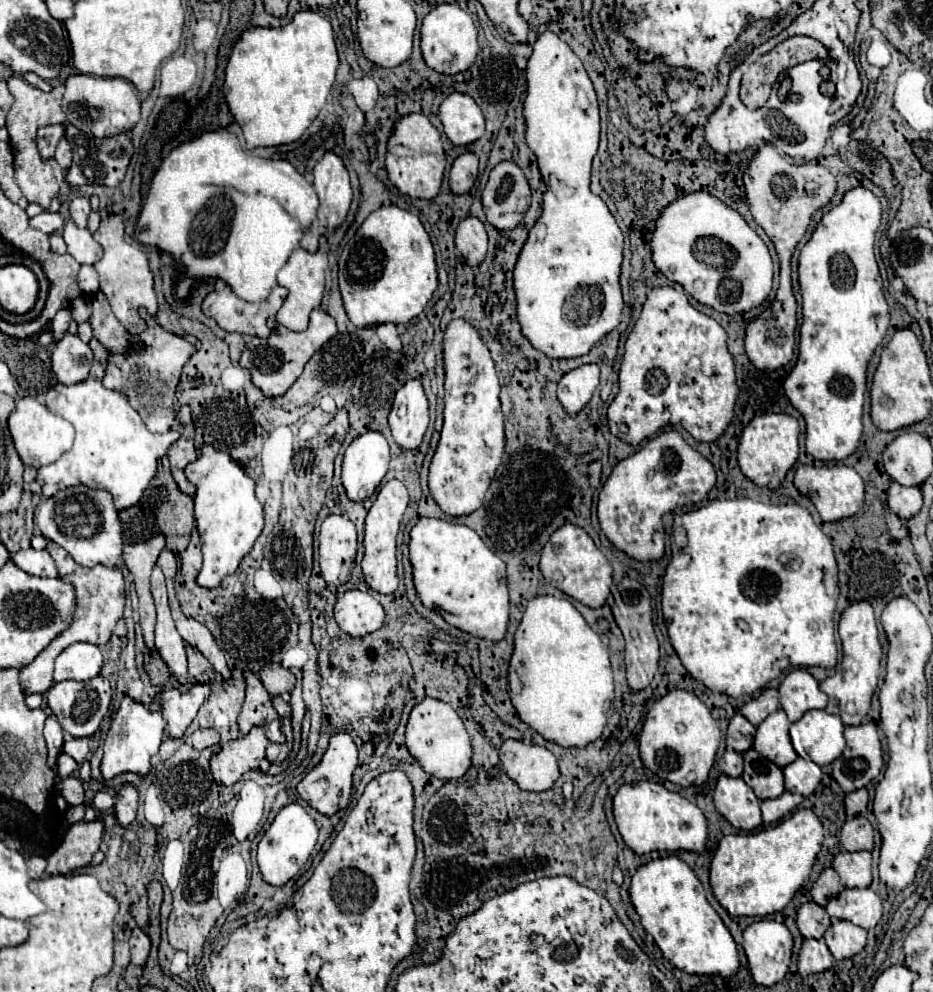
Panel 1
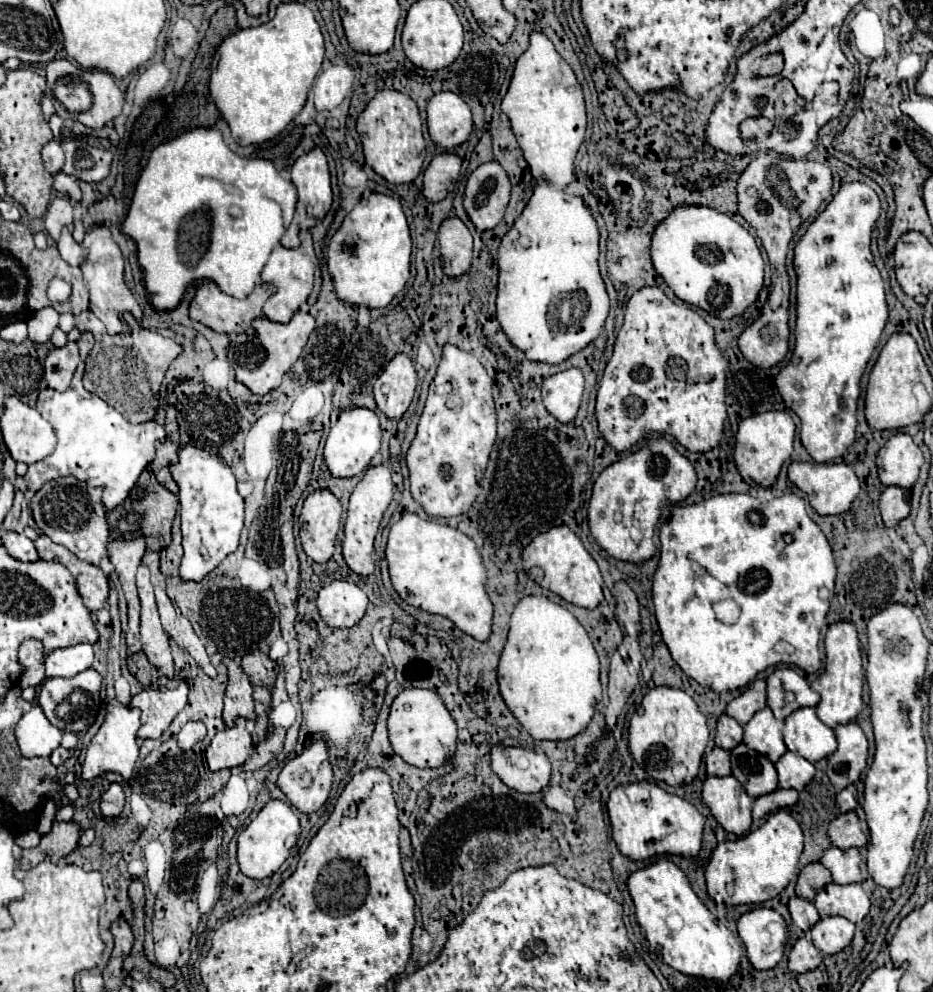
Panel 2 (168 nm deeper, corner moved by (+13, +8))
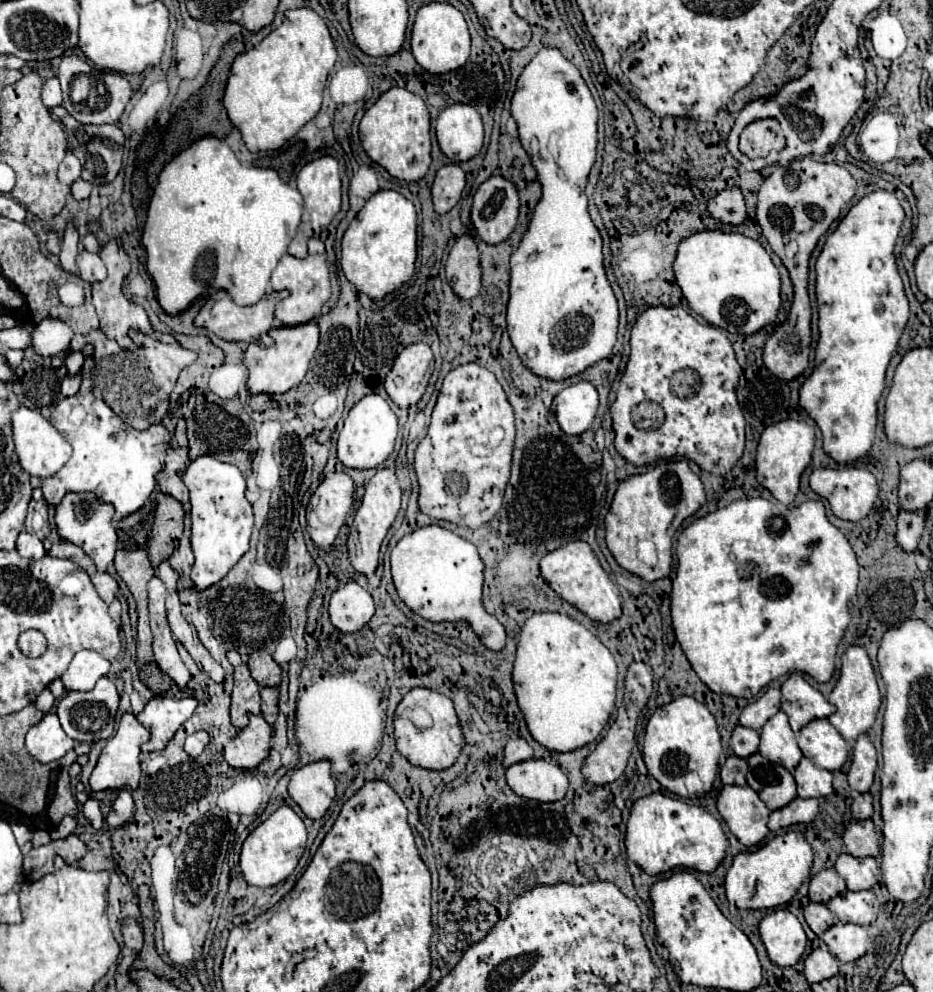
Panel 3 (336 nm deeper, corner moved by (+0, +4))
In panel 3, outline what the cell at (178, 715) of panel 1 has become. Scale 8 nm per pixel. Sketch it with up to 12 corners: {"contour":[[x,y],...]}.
{"contour":[[195,698],[149,700],[137,720],[151,732],[142,751],[163,750],[189,720]]}

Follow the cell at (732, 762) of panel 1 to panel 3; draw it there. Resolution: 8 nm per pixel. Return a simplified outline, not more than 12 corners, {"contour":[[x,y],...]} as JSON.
{"contour":[[729,756],[721,768],[723,784],[745,786],[745,758]]}

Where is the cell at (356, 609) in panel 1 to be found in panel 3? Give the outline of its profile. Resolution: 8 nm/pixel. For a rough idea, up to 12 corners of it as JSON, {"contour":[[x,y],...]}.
{"contour":[[357,582],[337,588],[329,602],[339,632],[361,630],[375,614],[371,594]]}

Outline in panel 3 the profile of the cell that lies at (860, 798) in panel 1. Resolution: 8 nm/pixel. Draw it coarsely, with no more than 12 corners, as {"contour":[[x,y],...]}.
{"contour":[[855,794],[851,814],[867,820],[873,814],[871,794]]}

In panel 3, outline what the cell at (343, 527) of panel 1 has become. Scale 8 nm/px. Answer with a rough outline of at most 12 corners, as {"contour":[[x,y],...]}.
{"contour":[[327,474],[307,504],[307,532],[329,550],[353,506],[353,480]]}

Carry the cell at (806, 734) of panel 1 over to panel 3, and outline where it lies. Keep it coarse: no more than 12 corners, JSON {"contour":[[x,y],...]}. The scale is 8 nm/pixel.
{"contour":[[825,718],[801,730],[799,748],[819,768],[839,770],[847,742]]}

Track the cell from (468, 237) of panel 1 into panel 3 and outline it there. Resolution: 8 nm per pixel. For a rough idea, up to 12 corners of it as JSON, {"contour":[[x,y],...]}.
{"contour":[[471,236],[453,244],[445,264],[461,300],[479,294],[481,264]]}

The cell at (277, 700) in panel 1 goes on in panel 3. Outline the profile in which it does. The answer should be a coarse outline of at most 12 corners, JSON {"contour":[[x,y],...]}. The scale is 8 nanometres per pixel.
{"contour":[[261,688],[261,714],[277,720],[277,688]]}

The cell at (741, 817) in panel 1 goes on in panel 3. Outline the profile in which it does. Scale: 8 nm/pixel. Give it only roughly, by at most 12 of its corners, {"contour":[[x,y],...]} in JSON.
{"contour":[[723,786],[717,810],[735,838],[755,846],[771,810],[749,786]]}

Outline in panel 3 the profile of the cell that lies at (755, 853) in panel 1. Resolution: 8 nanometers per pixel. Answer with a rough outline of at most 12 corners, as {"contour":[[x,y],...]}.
{"contour":[[793,830],[737,854],[730,911],[787,904],[811,876],[811,846]]}

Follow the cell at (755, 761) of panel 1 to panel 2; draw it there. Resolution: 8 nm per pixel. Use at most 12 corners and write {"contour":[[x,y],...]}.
{"contour":[[746,744],[732,750],[732,776],[750,798],[778,788],[774,764]]}

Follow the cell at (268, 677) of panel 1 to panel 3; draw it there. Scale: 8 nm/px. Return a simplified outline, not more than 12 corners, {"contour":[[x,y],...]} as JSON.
{"contour":[[265,650],[247,660],[259,686],[279,686],[281,668]]}

